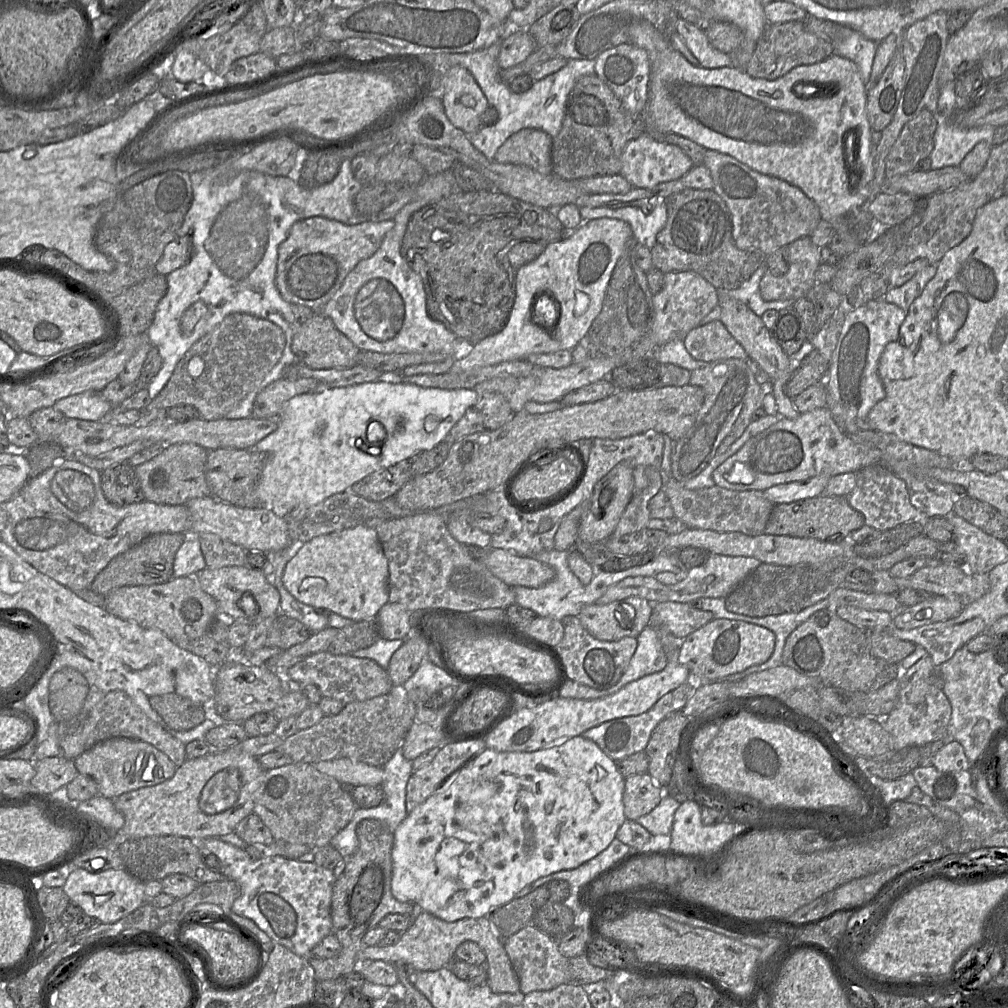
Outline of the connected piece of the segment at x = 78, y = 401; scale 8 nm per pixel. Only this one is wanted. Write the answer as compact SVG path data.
M86 391L62 398L53 407L65 418L100 421L107 420L107 413L111 410L112 404L100 392Z

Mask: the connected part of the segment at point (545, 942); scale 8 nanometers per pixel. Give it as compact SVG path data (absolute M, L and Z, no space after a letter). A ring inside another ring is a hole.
M527 926L509 938L504 938L504 949L519 979L520 991L526 995L533 991L552 990L572 982L569 959L558 948L558 941L535 926Z

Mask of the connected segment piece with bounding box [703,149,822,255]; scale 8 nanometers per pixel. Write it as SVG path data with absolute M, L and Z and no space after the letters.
M706 149L703 165L713 180L713 190L724 200L732 219L737 248L769 255L792 242L809 237L822 220L817 205L798 187L755 171L732 156Z

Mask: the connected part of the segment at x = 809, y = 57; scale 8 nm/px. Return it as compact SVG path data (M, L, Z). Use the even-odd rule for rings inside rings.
M803 21L769 24L758 40L744 71L752 78L775 80L797 66L815 64L832 54L834 54L832 43L807 31Z

